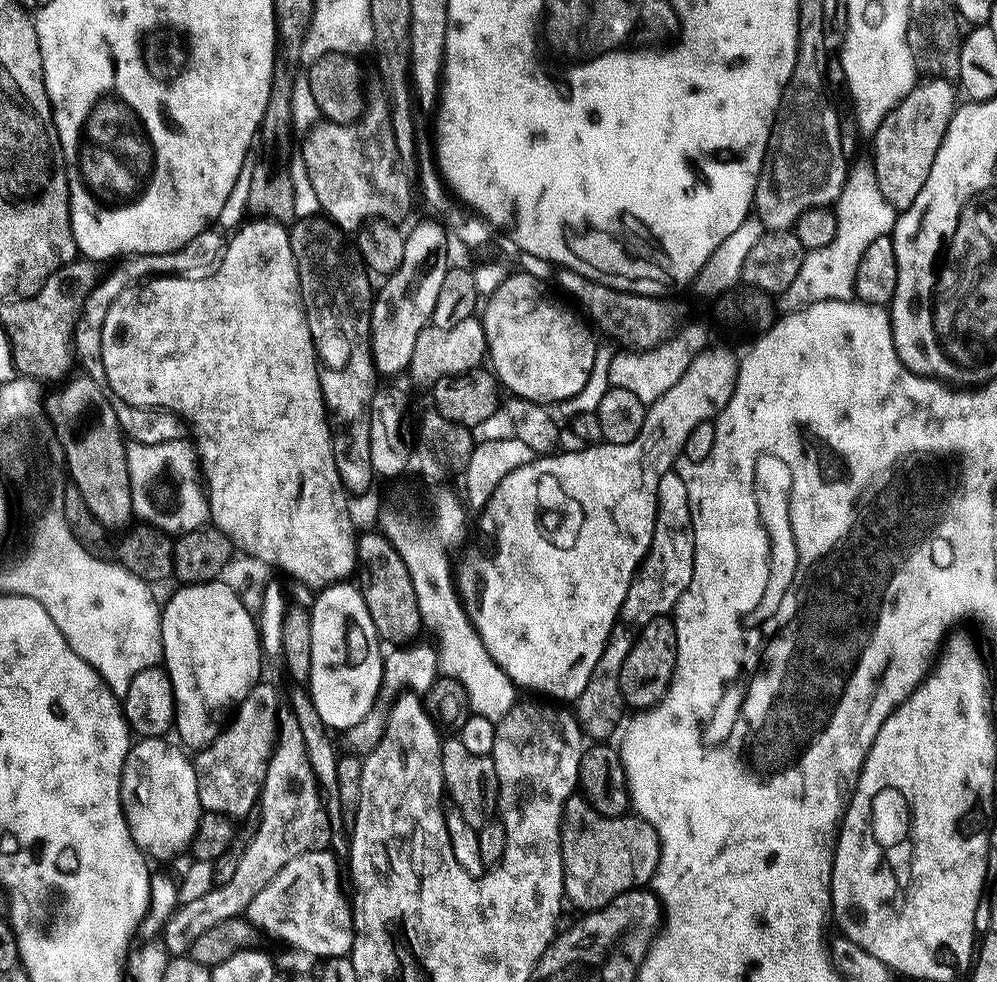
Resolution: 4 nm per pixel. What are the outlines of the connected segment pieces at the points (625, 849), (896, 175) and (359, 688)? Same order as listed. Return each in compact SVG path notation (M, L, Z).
M573 794L564 804L564 817L560 823L560 853L564 863L564 895L567 903L584 912L592 912L595 908L605 908L622 894L651 885L660 861L660 839L654 826L640 816L603 816L588 805L583 795Z
M924 78L899 102L885 113L880 125L874 129L870 167L876 176L876 185L882 198L897 210L909 208L918 198L918 190L926 186L934 154L942 146L942 138L950 126L950 118L958 107L957 89L949 81Z
M341 582L338 584L329 584L328 587L319 589L317 598L313 604L310 604L312 625L310 626L310 672L307 687L310 689L312 702L314 708L318 712L318 718L324 724L325 729L332 730L337 728L338 731L344 732L347 728L356 728L368 715L372 712L372 707L376 704L376 695L380 692L380 683L384 680L384 660L380 657L380 647L382 647L382 641L376 634L376 627L374 622L370 618L370 610L366 610L366 602L362 598L360 588L352 582Z

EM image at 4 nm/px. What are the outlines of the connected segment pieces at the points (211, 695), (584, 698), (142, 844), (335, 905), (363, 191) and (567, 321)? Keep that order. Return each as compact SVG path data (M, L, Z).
M219 578L209 580L206 584L186 584L177 589L168 601L163 601L160 609L162 668L172 684L174 732L180 735L185 749L199 750L220 733L226 717L244 701L252 687L261 683L262 650L259 646L257 621L240 601L242 596L239 591L224 585Z
M673 470L660 476L660 485L656 495L656 525L652 547L648 550L643 564L640 565L636 579L620 607L620 618L610 630L608 645L602 650L602 658L598 658L598 666L590 674L590 682L586 682L586 690L574 701L576 716L585 730L593 736L593 741L604 742L616 728L620 720L620 671L622 662L626 662L626 654L636 641L638 630L645 628L651 620L660 616L668 616L676 604L684 596L690 586L692 577L692 515L690 514L690 494L686 490L686 482L682 482L679 471Z
M161 737L139 739L129 749L120 782L121 804L131 838L145 855L168 860L191 845L199 831L204 811L198 798L197 774L193 761L183 751L170 748Z
M313 850L311 852L301 852L293 855L290 862L286 862L282 866L282 870L272 873L272 881L266 886L262 886L262 890L258 890L258 894L254 894L254 900L250 902L246 911L246 919L253 928L259 930L261 933L264 932L268 936L273 936L276 940L281 940L284 944L289 944L292 948L297 948L300 952L305 952L308 956L322 956L321 958L331 957L347 957L352 951L352 937L354 935L354 929L350 923L349 913L346 911L346 900L340 897L340 872L342 876L342 868L338 863L337 857L333 855L331 851L320 852L321 850Z
M380 106L367 113L354 124L334 124L318 122L309 129L304 140L302 158L306 162L306 170L310 174L310 182L314 186L314 194L318 194L323 215L341 230L359 229L371 218L383 218L391 222L400 222L412 204L408 190L409 177L405 176L396 159L394 134L388 121L387 107Z
M531 271L514 272L513 276L512 273L505 275L502 286L498 286L498 290L487 297L485 304L488 305L484 308L484 316L482 315L488 343L487 359L490 364L492 360L491 371L503 387L505 384L512 391L513 397L521 400L530 400L534 404L545 406L569 400L571 396L578 394L578 390L582 390L582 386L586 386L586 378L590 378L592 373L598 351L596 340L592 337L593 329L575 311L567 312L562 305L547 300L539 282L531 276Z

